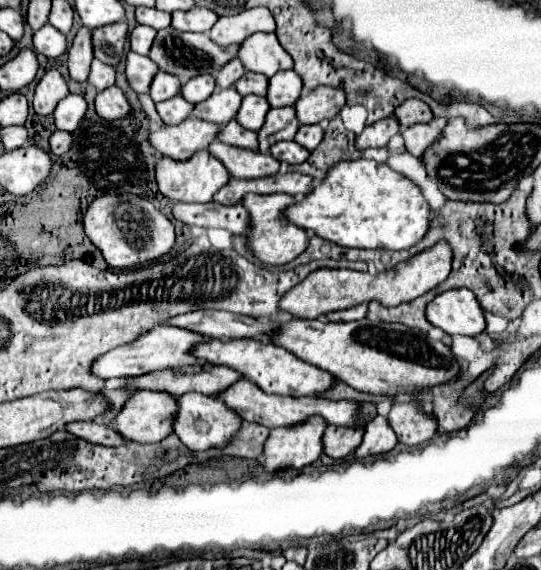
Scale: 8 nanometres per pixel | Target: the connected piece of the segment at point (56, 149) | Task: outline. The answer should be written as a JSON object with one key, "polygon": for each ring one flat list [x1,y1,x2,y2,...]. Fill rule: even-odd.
{"polygon":[[55,130,51,136,49,136,49,148,53,154,61,156,65,154,69,148,71,148,71,134,69,132,59,132]]}

